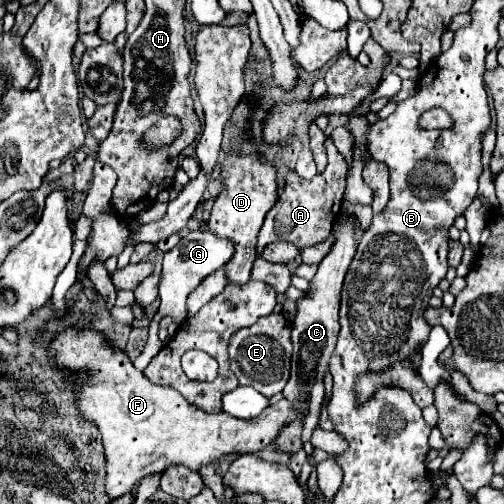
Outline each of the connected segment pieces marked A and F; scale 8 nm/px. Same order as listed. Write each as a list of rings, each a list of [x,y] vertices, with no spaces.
[[[325,140],[325,154],[327,154],[327,166],[323,172],[317,172],[315,178],[305,180],[295,170],[289,170],[285,178],[285,188],[279,192],[279,200],[267,212],[267,218],[263,222],[263,228],[259,232],[257,250],[261,250],[275,242],[275,240],[287,240],[295,244],[299,250],[305,250],[309,246],[321,244],[329,238],[331,228],[335,224],[335,216],[341,212],[341,198],[345,190],[345,176],[347,176],[347,162],[343,156],[339,156],[339,150],[331,140]]]
[[[67,326],[47,344],[47,354],[59,374],[69,376],[73,384],[81,380],[75,406],[103,436],[107,458],[105,488],[111,500],[131,492],[139,478],[163,472],[169,466],[201,470],[227,454],[259,452],[275,442],[281,428],[297,416],[287,400],[279,400],[251,420],[233,418],[225,412],[203,412],[189,404],[175,388],[151,384],[145,374],[133,366],[125,350],[117,348],[99,330]]]

